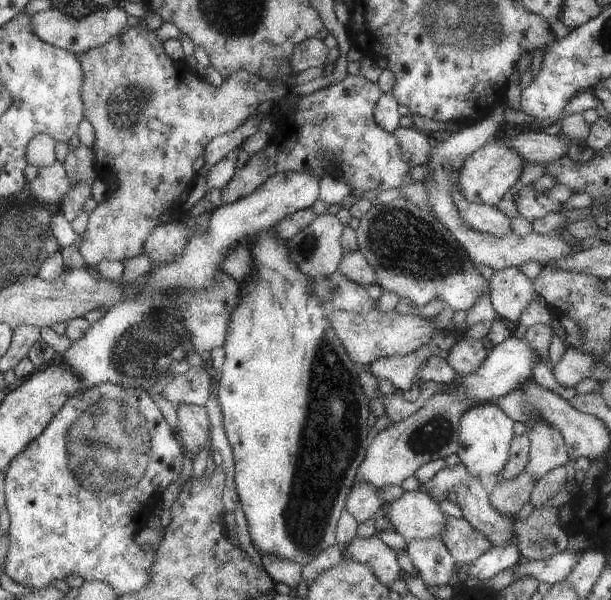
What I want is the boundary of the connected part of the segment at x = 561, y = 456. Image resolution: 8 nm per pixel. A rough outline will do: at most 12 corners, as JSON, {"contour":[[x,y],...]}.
{"contour":[[536,420],[522,473],[542,476],[568,462],[564,438],[554,426]]}

